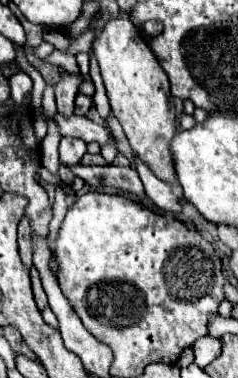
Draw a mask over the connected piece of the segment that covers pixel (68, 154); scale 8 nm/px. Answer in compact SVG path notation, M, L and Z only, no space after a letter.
M62 138L60 142L60 162L78 164L86 154L86 142L80 138Z

